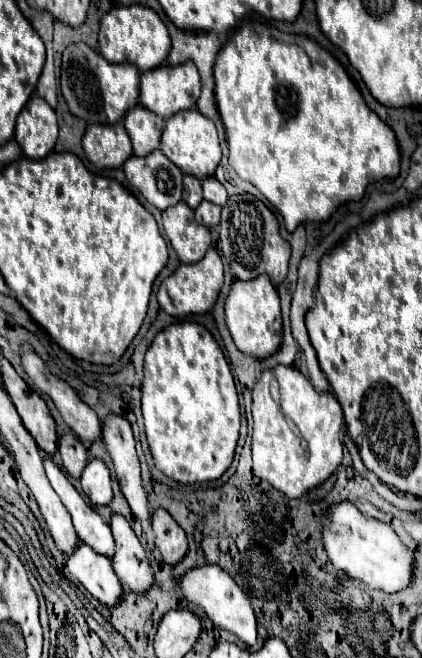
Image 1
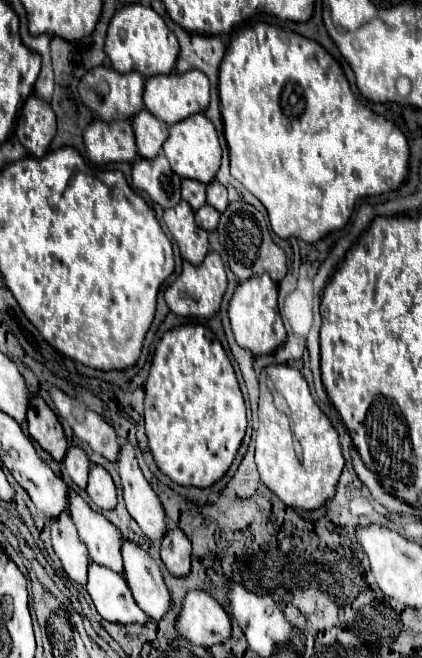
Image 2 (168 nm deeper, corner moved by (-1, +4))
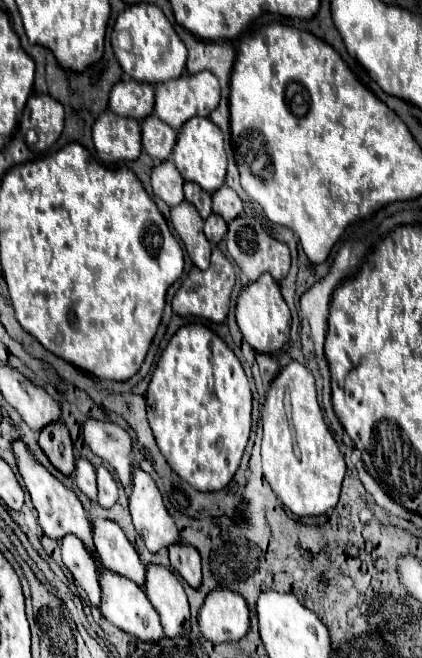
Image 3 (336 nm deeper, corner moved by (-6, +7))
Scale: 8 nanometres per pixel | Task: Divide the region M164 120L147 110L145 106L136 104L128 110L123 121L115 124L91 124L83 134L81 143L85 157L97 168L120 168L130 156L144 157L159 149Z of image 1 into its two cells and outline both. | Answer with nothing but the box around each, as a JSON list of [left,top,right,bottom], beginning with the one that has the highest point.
[[123,104,164,157],[81,121,133,168]]

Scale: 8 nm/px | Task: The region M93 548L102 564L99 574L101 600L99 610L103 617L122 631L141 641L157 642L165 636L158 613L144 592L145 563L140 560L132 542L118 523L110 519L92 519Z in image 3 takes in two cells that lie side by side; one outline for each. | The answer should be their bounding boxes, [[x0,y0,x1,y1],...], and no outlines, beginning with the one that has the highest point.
[[92,519,146,586],[99,568,165,642]]

